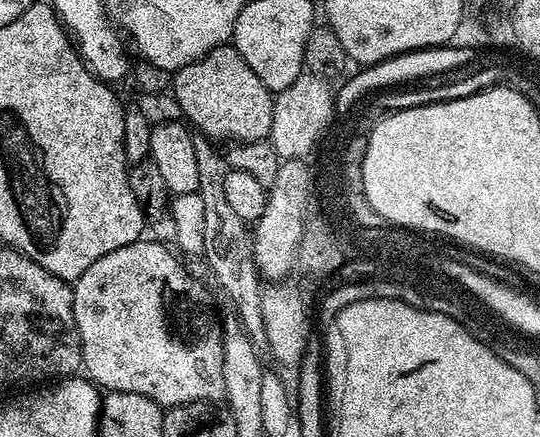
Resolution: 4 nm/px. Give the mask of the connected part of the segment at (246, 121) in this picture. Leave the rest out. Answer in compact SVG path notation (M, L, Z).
M232 44L216 46L214 50L207 52L199 60L176 71L171 78L172 90L178 108L185 113L184 121L194 131L204 134L210 140L230 138L228 140L230 143L240 144L242 142L259 142L269 137L273 119L274 95L263 84L263 80L259 80L259 76L255 76L255 72L251 72L247 60L243 60L243 56L239 56L239 52Z

